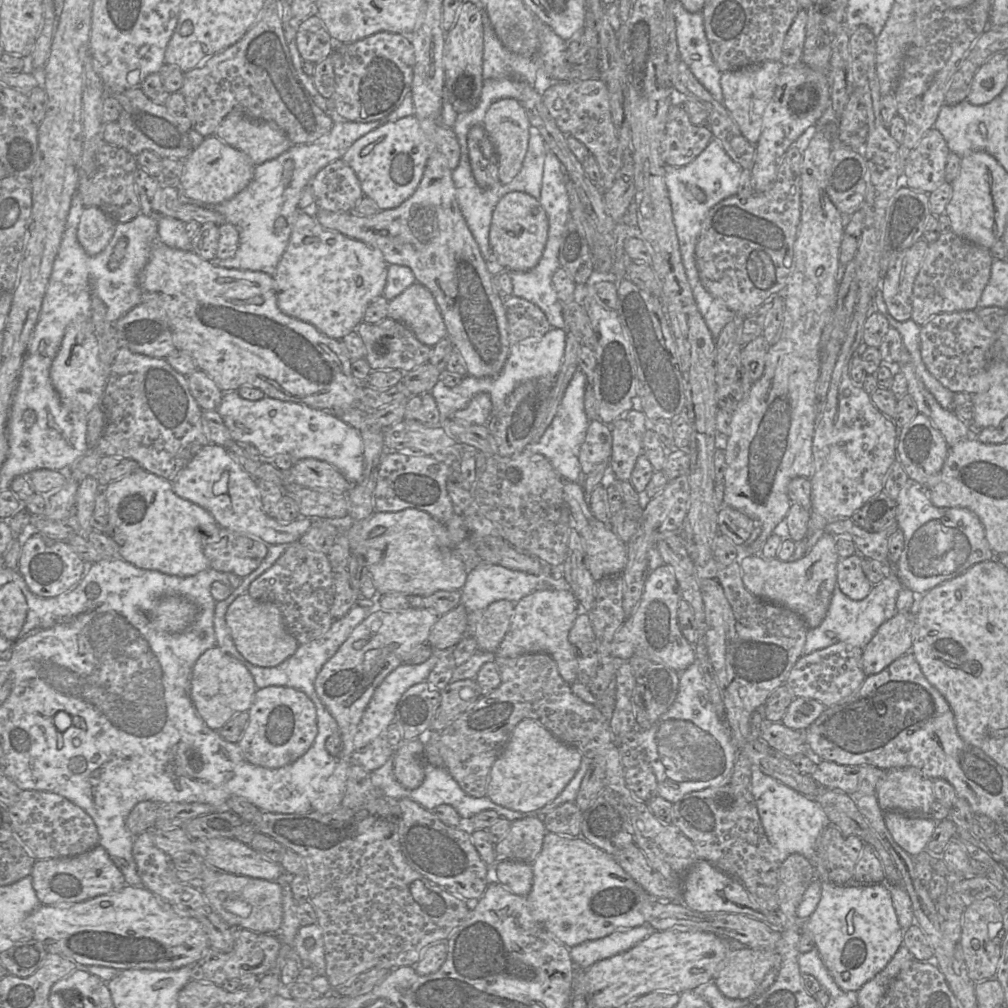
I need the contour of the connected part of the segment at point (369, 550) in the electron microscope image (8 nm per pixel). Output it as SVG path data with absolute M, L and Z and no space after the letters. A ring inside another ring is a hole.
M407 508L398 512L375 511L368 518L343 525L351 553L363 556L379 595L397 592L427 597L436 591L460 591L467 577L465 565L453 551L443 523L428 513Z

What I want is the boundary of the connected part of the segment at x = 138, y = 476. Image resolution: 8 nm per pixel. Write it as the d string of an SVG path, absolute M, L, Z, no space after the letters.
M140 467L104 489L108 503L106 534L115 546L116 556L141 569L180 577L209 568L202 550L200 526L216 521L199 505L177 496L169 480Z

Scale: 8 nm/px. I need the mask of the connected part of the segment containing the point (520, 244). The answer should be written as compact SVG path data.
M525 192L505 194L497 203L489 231L492 252L507 271L528 271L539 262L548 236L548 218L539 200Z

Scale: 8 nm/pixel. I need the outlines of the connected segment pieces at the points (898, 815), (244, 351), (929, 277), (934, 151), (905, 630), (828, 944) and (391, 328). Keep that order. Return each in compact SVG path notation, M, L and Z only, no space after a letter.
M900 811L884 813L886 826L895 842L912 857L927 847L937 821L931 816L917 816Z
M157 241L153 245L150 258L140 274L139 286L142 292L142 302L157 304L165 311L176 349L190 353L195 359L198 369L210 376L223 393L237 391L241 386L247 385L261 389L267 397L296 402L325 411L345 410L353 406L360 406L362 387L365 383L360 383L353 377L351 373L352 360L342 340L328 337L312 324L284 314L277 306L274 278L271 275L262 271L218 267L211 264L210 260L202 259L192 250L171 248Z
M943 233L928 245L921 269L915 279L912 293L911 319L923 326L942 313L978 309L978 303L990 275L993 258L990 250L969 243L953 233Z
M935 128L929 129L907 159L906 186L926 194L937 189L945 181L949 153L942 134Z
M897 612L878 628L863 648L862 669L866 676L881 672L896 659L911 652L915 622L914 612Z
M819 879L821 882L821 898L815 909L815 911L807 918L801 925L802 932L809 932L813 935L815 940L815 947L818 949L820 956L827 967L828 971L832 975L836 984L846 992L857 992L867 981L873 978L879 973L891 960L897 950L903 945L903 930L899 924L898 917L893 905L890 889L886 882L875 884L859 884L859 885L846 885L835 884L827 879Z
M386 317L378 323L362 321L356 330L365 344L365 360L372 370L398 369L406 373L429 361L432 347L421 343L405 324L397 320Z

